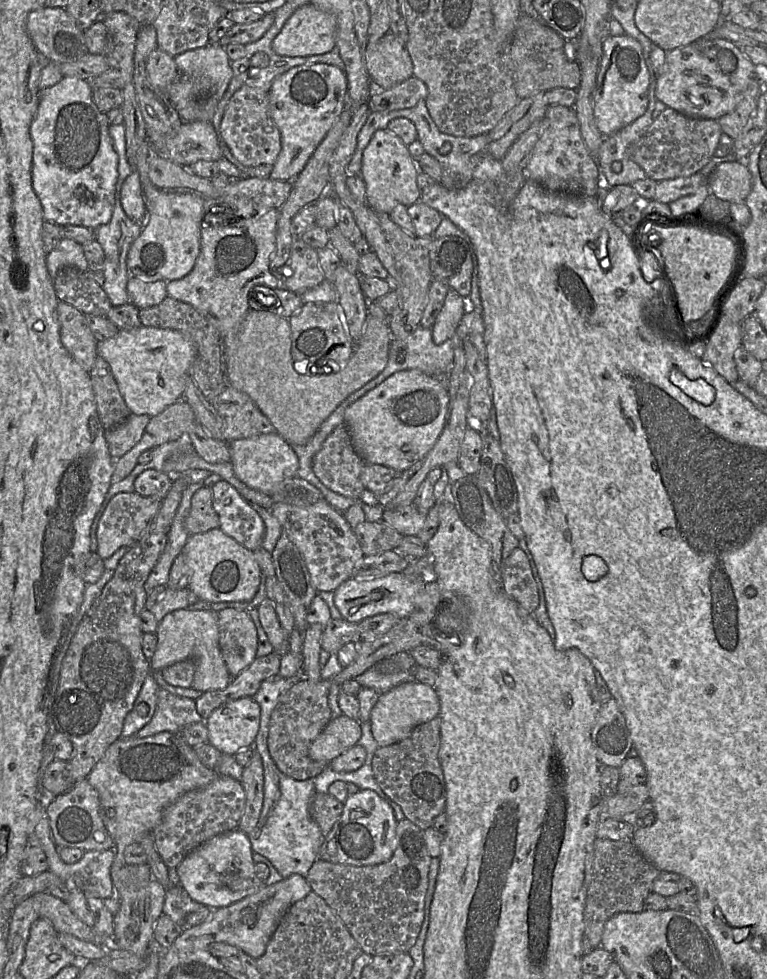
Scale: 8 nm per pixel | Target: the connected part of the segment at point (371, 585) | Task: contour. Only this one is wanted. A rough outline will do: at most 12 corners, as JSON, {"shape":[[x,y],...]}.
{"shape":[[351,577],[334,591],[343,619],[404,619],[428,579]]}

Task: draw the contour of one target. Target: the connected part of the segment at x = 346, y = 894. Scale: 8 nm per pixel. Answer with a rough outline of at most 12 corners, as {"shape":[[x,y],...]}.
{"shape":[[397,823],[378,865],[318,859],[306,879],[362,952],[407,953],[431,859]]}

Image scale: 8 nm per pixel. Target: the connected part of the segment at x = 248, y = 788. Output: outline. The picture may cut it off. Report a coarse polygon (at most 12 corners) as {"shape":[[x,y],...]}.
{"shape":[[255,749],[241,782],[245,809],[237,828],[249,834],[264,798],[263,761]]}

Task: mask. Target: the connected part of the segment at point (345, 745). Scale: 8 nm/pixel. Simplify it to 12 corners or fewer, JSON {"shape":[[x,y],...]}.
{"shape":[[332,718],[311,743],[310,757],[330,763],[358,744],[361,724]]}

